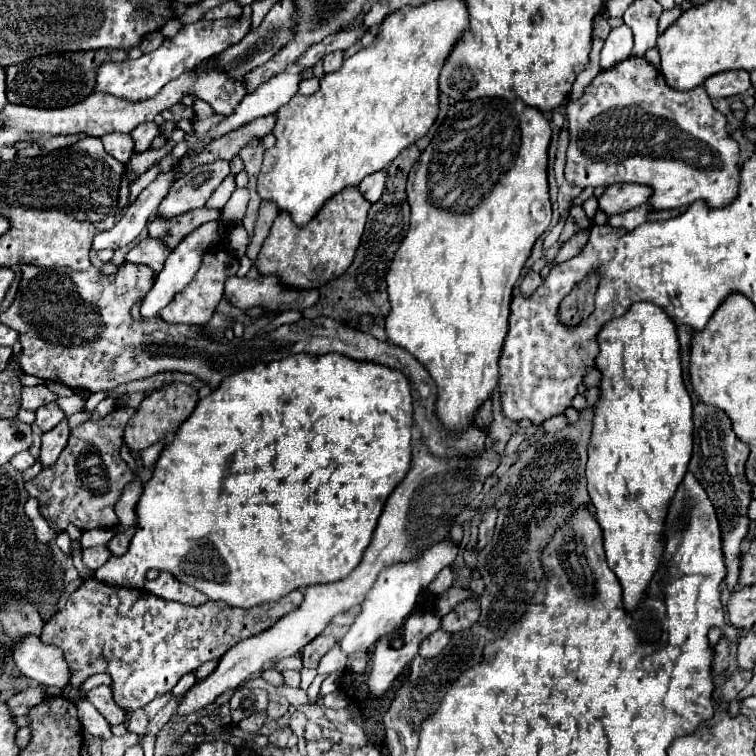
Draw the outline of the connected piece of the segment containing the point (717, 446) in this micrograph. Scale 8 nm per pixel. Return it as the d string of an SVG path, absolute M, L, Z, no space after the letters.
M704 403L694 405L694 449L692 459L688 463L688 471L700 481L704 491L708 493L722 531L722 553L726 561L726 577L724 583L728 591L734 591L738 587L740 577L740 543L748 533L748 505L752 501L752 485L748 483L744 475L744 465L748 459L748 445L742 443L734 431L728 415L718 409Z

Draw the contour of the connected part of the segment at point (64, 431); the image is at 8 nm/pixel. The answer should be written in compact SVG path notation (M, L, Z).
M62 419L52 431L42 435L42 447L40 447L40 461L44 467L54 465L58 455L62 453L62 449L68 443L68 435L70 435L70 427L68 427L68 419Z

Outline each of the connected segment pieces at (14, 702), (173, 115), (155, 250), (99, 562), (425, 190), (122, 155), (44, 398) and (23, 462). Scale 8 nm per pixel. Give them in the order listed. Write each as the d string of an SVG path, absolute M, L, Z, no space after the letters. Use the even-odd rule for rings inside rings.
M42 685L36 687L28 687L26 691L20 691L18 695L14 695L14 699L8 699L8 707L10 711L20 717L20 715L28 715L32 707L40 705L42 701L46 701L46 689Z
M178 105L178 107L172 107L170 111L164 111L164 119L170 119L174 123L178 123L180 119L192 119L192 117L194 117L194 111L184 105Z
M148 237L148 239L140 241L136 247L132 247L132 249L128 251L126 261L130 261L130 263L142 263L142 265L152 267L152 271L154 271L153 279L155 280L158 273L162 271L164 261L166 261L166 257L170 255L170 251L172 251L172 249L166 247L166 243L164 243L162 239L152 239L152 237Z
M90 547L90 549L84 549L82 553L84 553L84 557L82 557L84 565L90 567L92 571L98 569L98 567L102 567L112 557L112 553L110 553L108 547Z
M476 97L472 101L456 101L408 175L410 229L386 275L392 309L384 329L390 343L412 353L434 377L438 385L438 419L456 433L470 425L476 409L498 383L498 357L508 333L512 289L534 241L550 225L552 205L546 177L550 137L552 131L542 111L518 99ZM442 191L448 193L444 199L448 221L442 221Z
M110 133L101 137L104 149L110 153L114 159L118 159L120 163L128 163L130 157L134 155L134 141L130 135L122 135L122 133Z
M36 385L36 387L24 387L22 389L22 409L36 411L38 407L56 401L56 395L46 387L46 385Z
M22 451L22 453L18 453L10 463L12 463L12 467L14 467L16 471L26 471L28 467L32 467L32 465L36 463L36 459L34 459L28 451Z

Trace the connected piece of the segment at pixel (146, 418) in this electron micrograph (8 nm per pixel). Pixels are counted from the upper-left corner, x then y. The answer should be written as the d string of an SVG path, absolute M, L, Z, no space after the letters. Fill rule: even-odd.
M172 383L172 385L164 385L158 391L152 391L150 395L144 397L144 401L136 409L134 417L128 421L126 433L124 433L124 445L132 453L142 453L150 445L170 439L178 431L178 427L190 417L196 403L198 403L198 393L196 393L196 389L192 389L186 383Z

